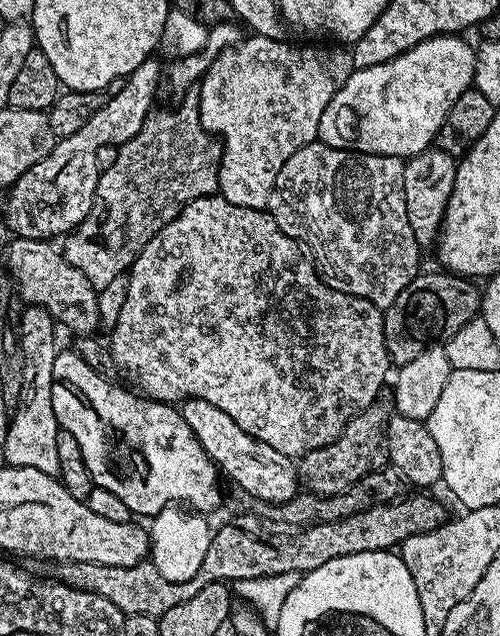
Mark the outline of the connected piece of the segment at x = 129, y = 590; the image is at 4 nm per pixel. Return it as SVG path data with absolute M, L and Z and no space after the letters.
M412 493L409 499L400 497L395 502L374 505L365 511L343 517L342 520L329 523L314 523L299 529L281 529L263 518L252 515L240 515L233 523L225 527L216 527L210 549L206 549L206 558L198 573L190 581L175 583L166 581L162 573L150 561L138 565L94 565L93 563L57 563L55 578L79 591L98 593L106 601L118 605L125 615L164 615L166 609L182 605L194 597L206 585L211 583L228 583L250 577L270 577L274 573L307 573L334 561L338 557L350 557L354 553L387 551L399 548L410 537L418 533L430 533L447 523L450 512L428 493Z

